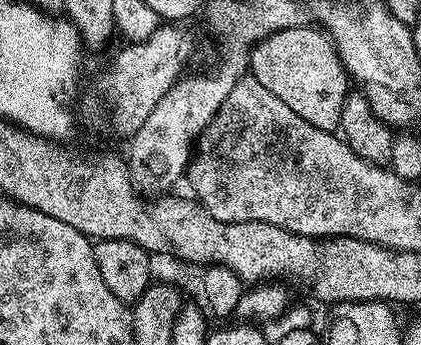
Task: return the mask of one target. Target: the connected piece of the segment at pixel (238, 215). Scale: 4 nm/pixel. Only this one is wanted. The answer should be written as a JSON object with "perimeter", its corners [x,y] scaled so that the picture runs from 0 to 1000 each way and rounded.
{"perimeter":[[[582,220],[558,243],[542,284],[532,290],[532,301],[518,330],[492,362],[477,397],[470,400],[466,432],[458,438],[447,484],[447,522],[451,516],[451,539],[461,548],[463,565],[458,562],[458,571],[475,588],[480,606],[496,614],[513,638],[525,643],[625,643],[627,649],[656,649],[656,661],[675,661],[696,678],[720,678],[734,690],[770,693],[770,667],[784,667],[784,638],[779,638],[779,626],[760,626],[760,632],[774,632],[770,643],[760,643],[755,620],[760,620],[765,603],[779,620],[784,574],[793,574],[789,551],[798,545],[803,528],[846,528],[846,522],[860,528],[869,516],[869,504],[874,504],[874,484],[879,478],[881,472],[867,470],[860,458],[848,458],[800,386],[762,377],[741,359],[732,359],[732,348],[703,336],[703,325],[694,325],[694,313],[684,313],[684,301],[675,301],[675,290],[665,290],[665,278],[646,278],[646,267],[637,267],[637,255],[627,255],[627,243],[618,243],[618,232],[608,232],[599,220]]]}

